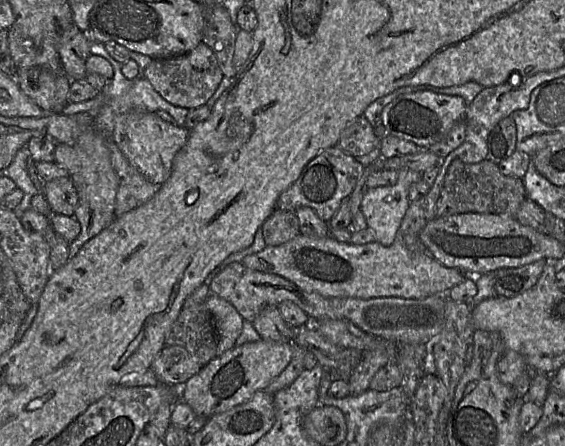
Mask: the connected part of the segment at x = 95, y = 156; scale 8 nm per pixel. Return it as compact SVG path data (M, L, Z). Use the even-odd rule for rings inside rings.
M93 127L84 131L75 141L57 143L55 160L58 165L67 169L77 192L77 203L73 217L80 225L77 238L69 244L69 258L74 257L80 248L98 235L116 219L115 204L120 186L120 179L111 164L108 138L98 133Z

